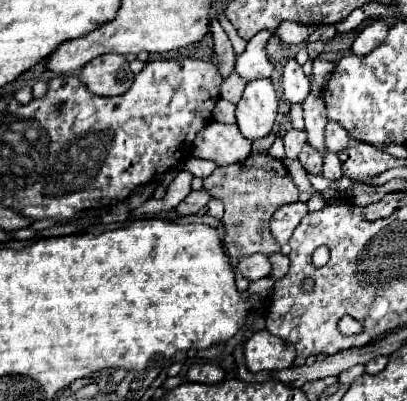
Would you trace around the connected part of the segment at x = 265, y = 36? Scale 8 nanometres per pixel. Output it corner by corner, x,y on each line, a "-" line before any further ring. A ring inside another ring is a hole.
263,30
259,34
255,34
249,42
243,54
237,56
235,62
235,72
239,78
243,78
245,82
255,80
255,78
269,78
273,74
273,64
269,62
267,54
265,54
265,42
271,38
271,32

